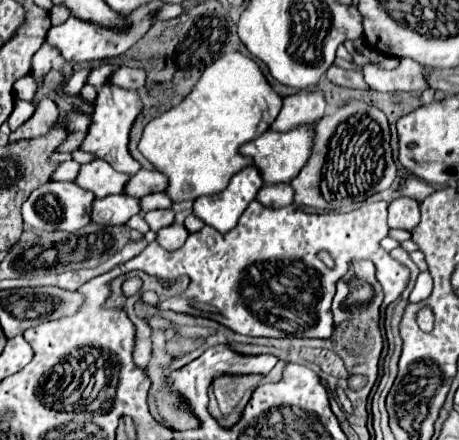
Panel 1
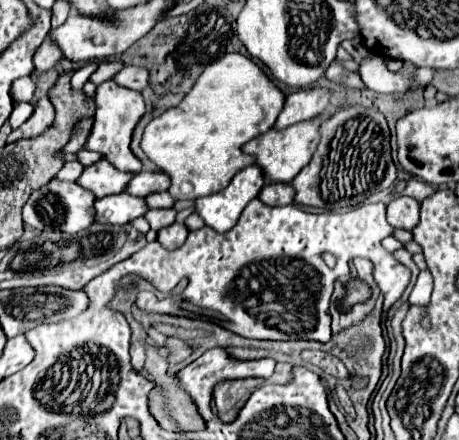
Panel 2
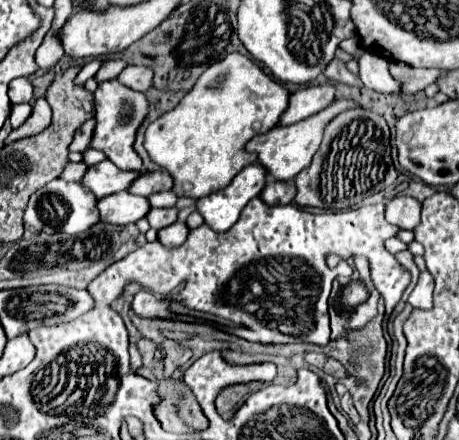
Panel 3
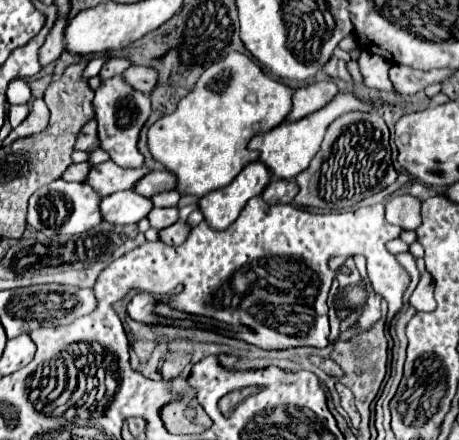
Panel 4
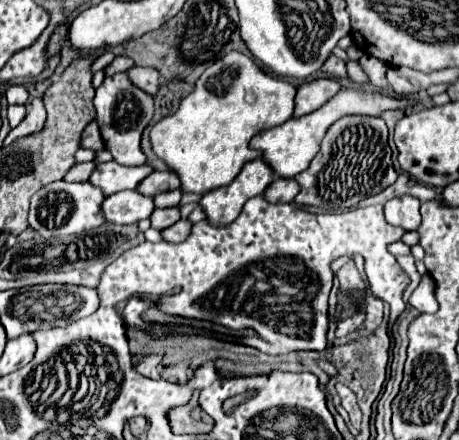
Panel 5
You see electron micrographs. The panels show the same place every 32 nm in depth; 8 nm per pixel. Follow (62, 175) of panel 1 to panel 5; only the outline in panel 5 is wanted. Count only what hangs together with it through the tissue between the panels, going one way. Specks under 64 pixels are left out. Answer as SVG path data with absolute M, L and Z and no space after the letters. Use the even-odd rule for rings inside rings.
M84 162L84 164L76 164L70 168L70 172L66 174L64 180L68 182L86 182L90 178L90 174L96 170L96 162Z

